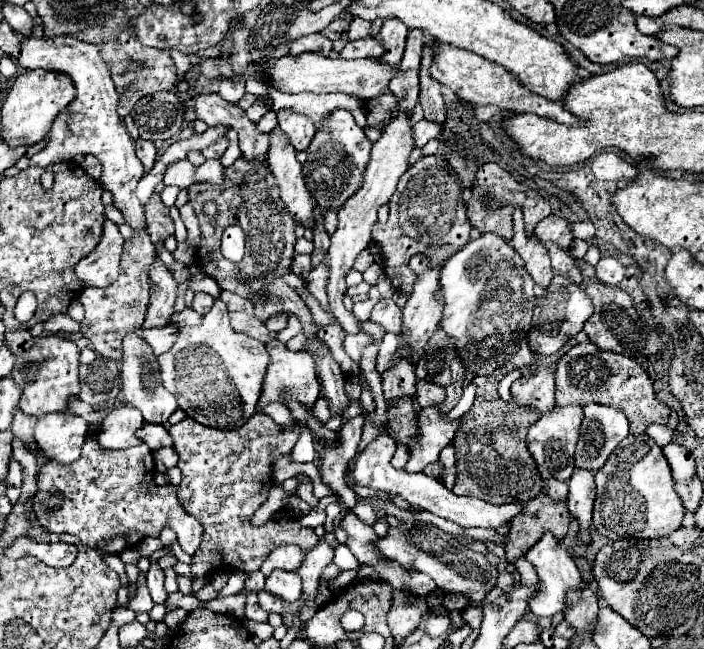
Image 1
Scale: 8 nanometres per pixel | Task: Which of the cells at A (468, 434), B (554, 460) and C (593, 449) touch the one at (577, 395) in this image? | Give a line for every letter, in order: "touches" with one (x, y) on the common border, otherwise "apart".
A: apart
B: touches (569, 404)
C: touches (613, 407)

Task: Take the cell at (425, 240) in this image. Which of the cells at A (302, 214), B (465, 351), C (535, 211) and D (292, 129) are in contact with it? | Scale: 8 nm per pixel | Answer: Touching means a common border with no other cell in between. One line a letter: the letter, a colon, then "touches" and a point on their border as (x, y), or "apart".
A: apart
B: touches (457, 250)
C: touches (467, 216)
D: apart

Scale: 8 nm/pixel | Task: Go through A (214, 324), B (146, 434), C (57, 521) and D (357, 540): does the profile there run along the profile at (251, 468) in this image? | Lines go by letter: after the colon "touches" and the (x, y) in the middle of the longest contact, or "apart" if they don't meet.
A: touches (218, 427)
B: touches (170, 436)
C: touches (194, 516)
D: apart

